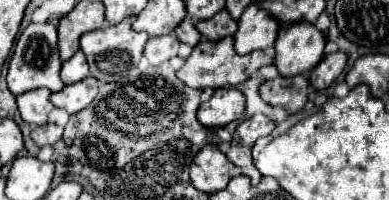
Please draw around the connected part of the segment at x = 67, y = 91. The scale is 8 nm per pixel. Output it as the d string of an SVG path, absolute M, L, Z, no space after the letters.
M88 76L82 82L64 86L60 92L52 94L50 102L56 108L68 110L68 114L76 114L76 112L84 110L86 106L90 106L90 102L96 98L96 94L98 94L98 80Z

